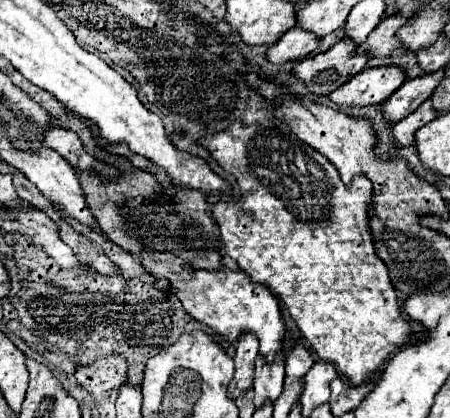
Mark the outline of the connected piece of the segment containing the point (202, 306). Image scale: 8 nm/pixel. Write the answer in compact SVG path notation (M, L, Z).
M151 248L141 250L141 264L149 274L165 278L175 296L181 300L185 312L201 324L213 328L219 336L233 342L245 332L257 334L261 356L267 362L273 360L273 356L281 350L285 324L279 312L279 302L265 284L253 282L243 270L231 270L227 266L221 266L219 270L195 270L177 264L177 258L173 254L161 254Z

